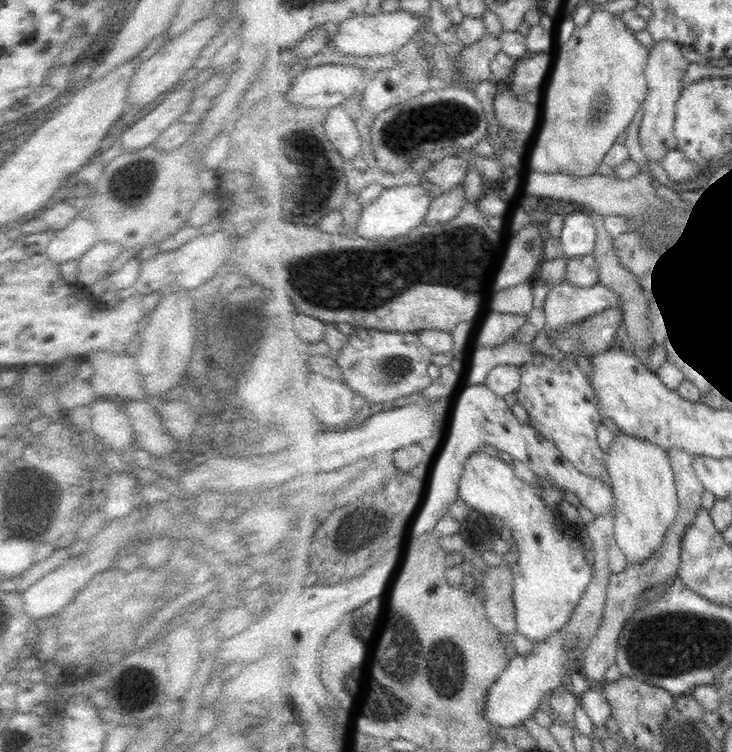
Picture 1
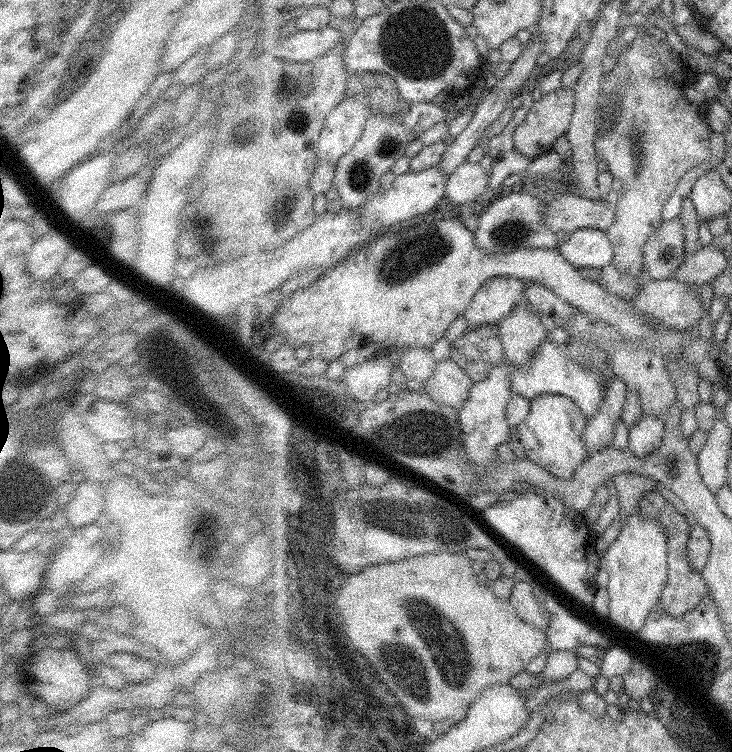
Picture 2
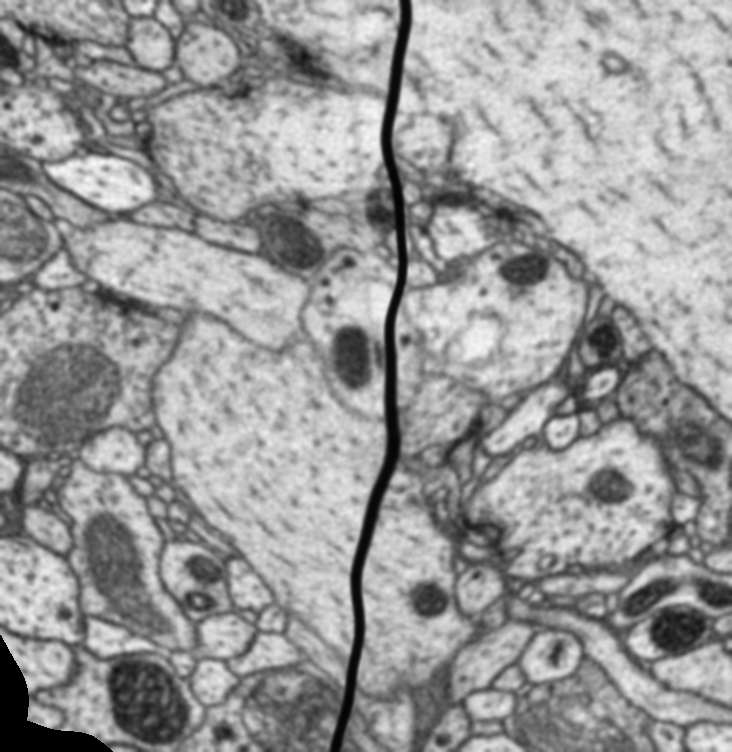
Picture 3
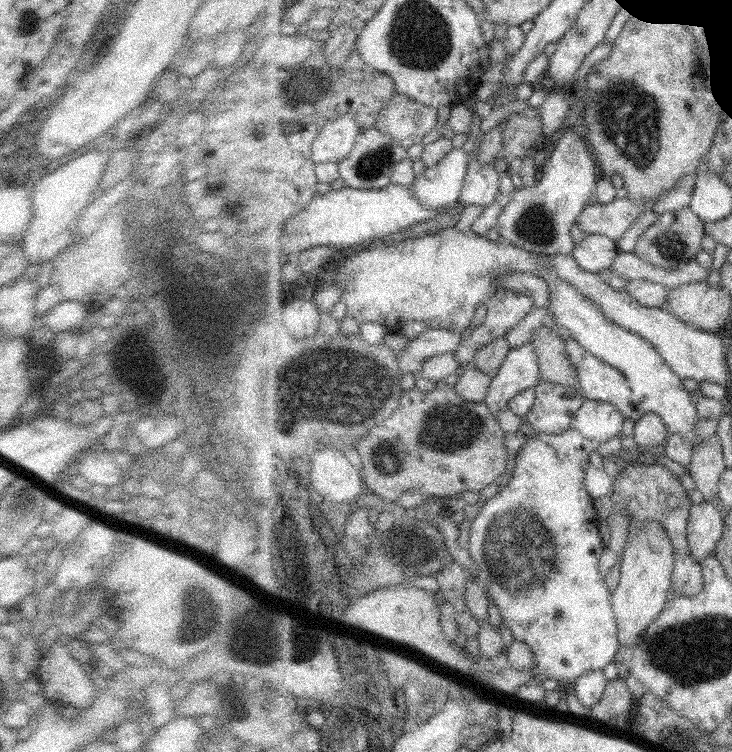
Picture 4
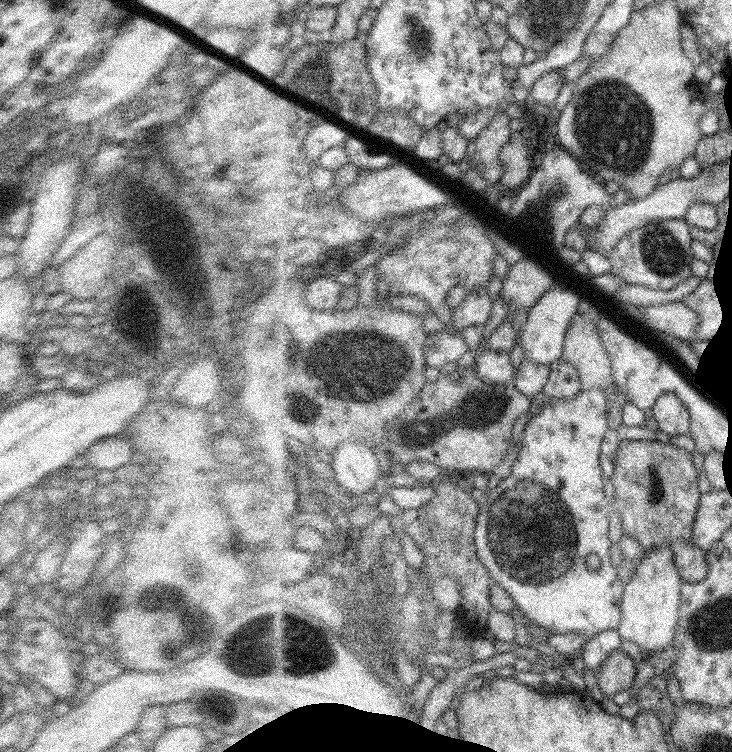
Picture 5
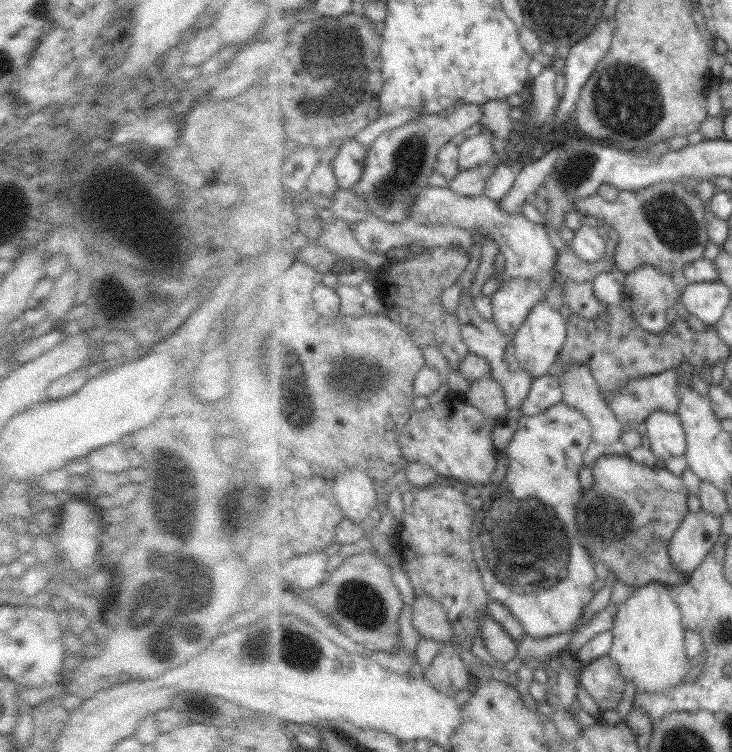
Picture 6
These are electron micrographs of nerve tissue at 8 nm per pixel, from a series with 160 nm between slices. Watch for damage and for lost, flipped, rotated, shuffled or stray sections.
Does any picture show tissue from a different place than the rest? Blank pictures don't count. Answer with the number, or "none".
3

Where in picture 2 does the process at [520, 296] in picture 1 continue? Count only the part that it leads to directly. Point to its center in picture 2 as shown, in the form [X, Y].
[522, 331]

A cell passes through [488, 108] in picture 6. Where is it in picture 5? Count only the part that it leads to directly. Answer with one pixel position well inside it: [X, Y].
[485, 152]

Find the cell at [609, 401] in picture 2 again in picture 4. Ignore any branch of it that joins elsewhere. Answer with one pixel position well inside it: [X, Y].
[538, 546]

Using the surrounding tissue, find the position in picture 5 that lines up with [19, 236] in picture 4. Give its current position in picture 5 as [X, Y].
[29, 218]

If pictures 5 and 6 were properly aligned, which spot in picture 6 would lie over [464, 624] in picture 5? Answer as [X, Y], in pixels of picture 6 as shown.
[459, 631]

